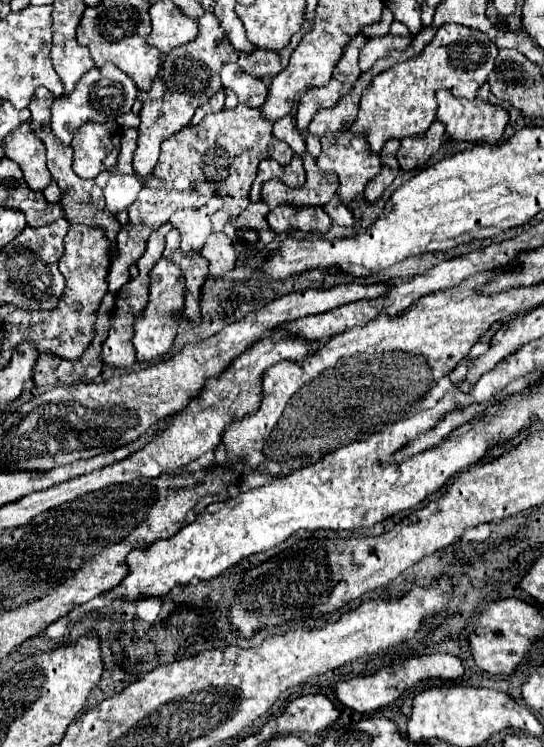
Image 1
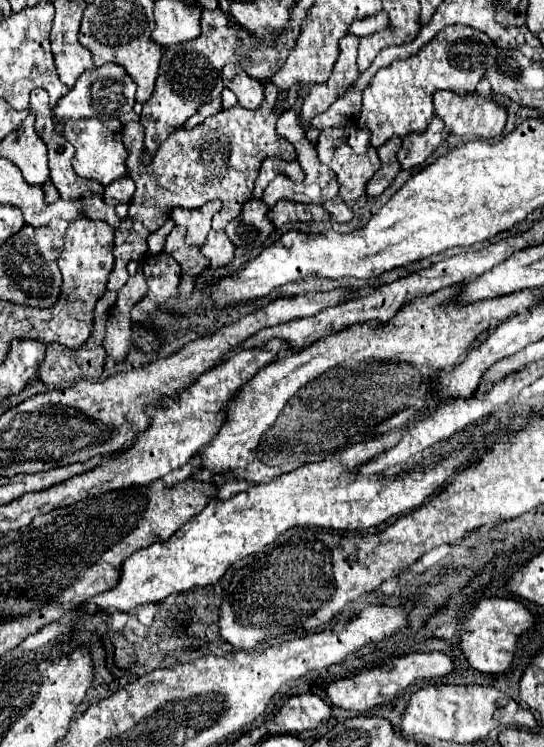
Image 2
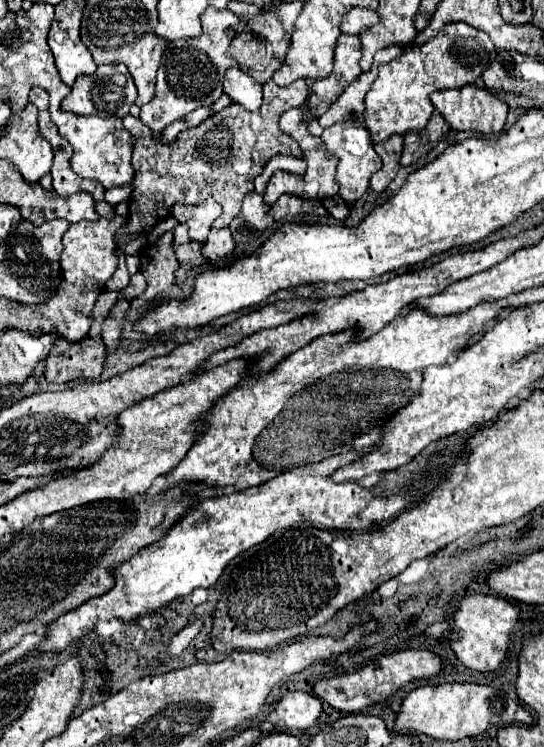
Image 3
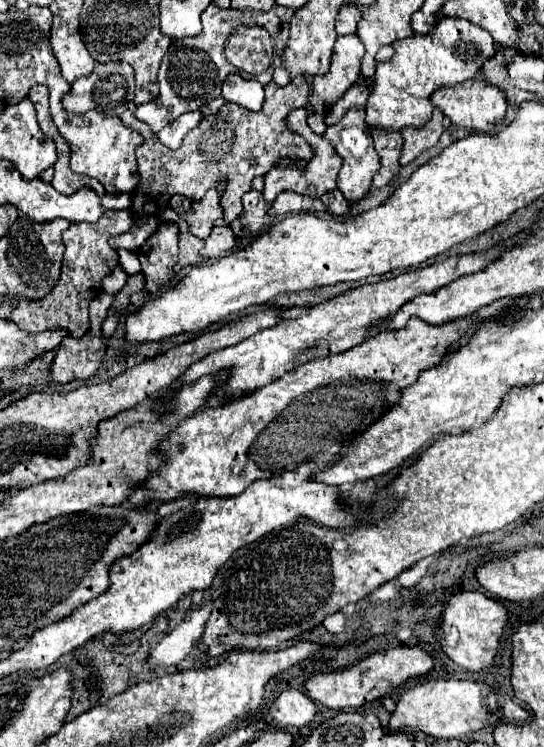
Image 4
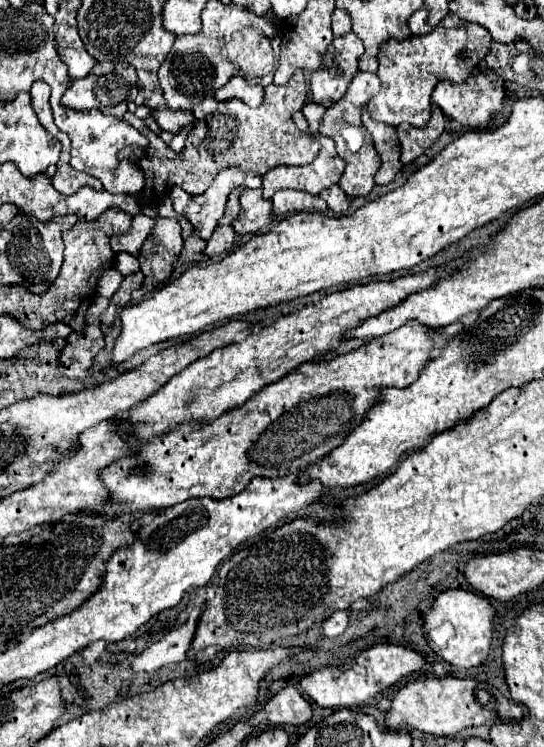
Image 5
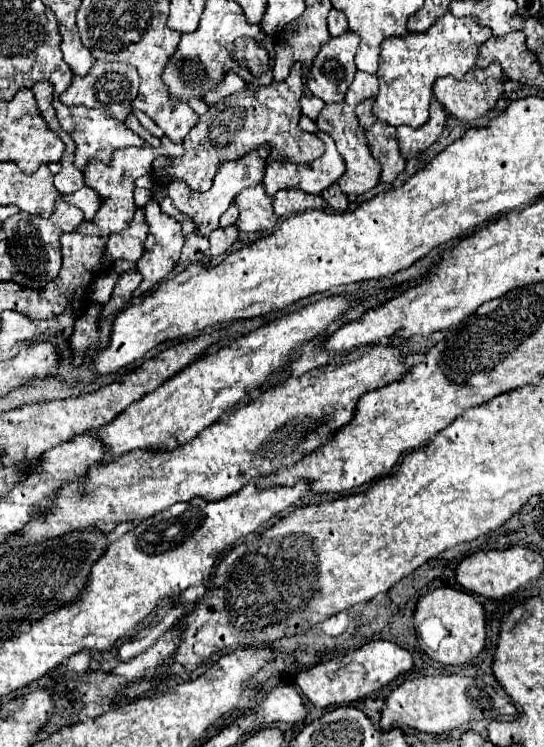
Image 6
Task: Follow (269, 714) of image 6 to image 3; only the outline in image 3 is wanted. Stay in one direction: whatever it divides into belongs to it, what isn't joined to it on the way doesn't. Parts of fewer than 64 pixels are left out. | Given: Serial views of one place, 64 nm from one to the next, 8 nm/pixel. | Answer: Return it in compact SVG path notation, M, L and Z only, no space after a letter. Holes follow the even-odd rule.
M288 692L278 702L274 716L284 724L284 728L310 728L322 714L322 702L310 692Z

